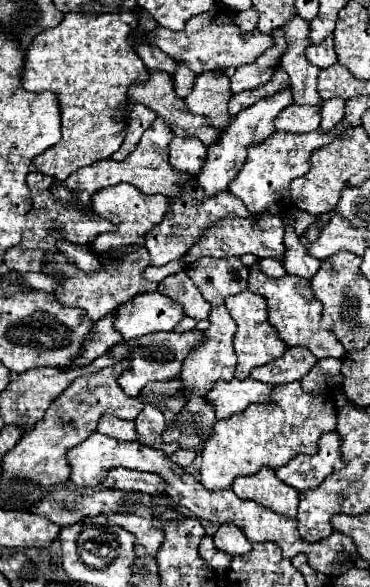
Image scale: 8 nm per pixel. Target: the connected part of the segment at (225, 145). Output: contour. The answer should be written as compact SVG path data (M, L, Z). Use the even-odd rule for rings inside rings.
M283 90L283 92L277 92L275 96L271 98L265 98L257 104L253 104L251 108L243 110L241 114L237 114L233 118L233 124L227 128L227 132L223 132L219 136L219 140L215 144L211 144L207 148L207 158L205 158L205 164L201 168L201 172L195 176L197 180L197 186L205 192L205 196L215 196L219 192L225 192L229 182L241 172L241 168L245 166L245 160L247 160L247 152L251 146L255 144L261 144L265 138L269 138L273 132L275 132L275 126L273 126L273 118L285 108L289 106L289 90Z

